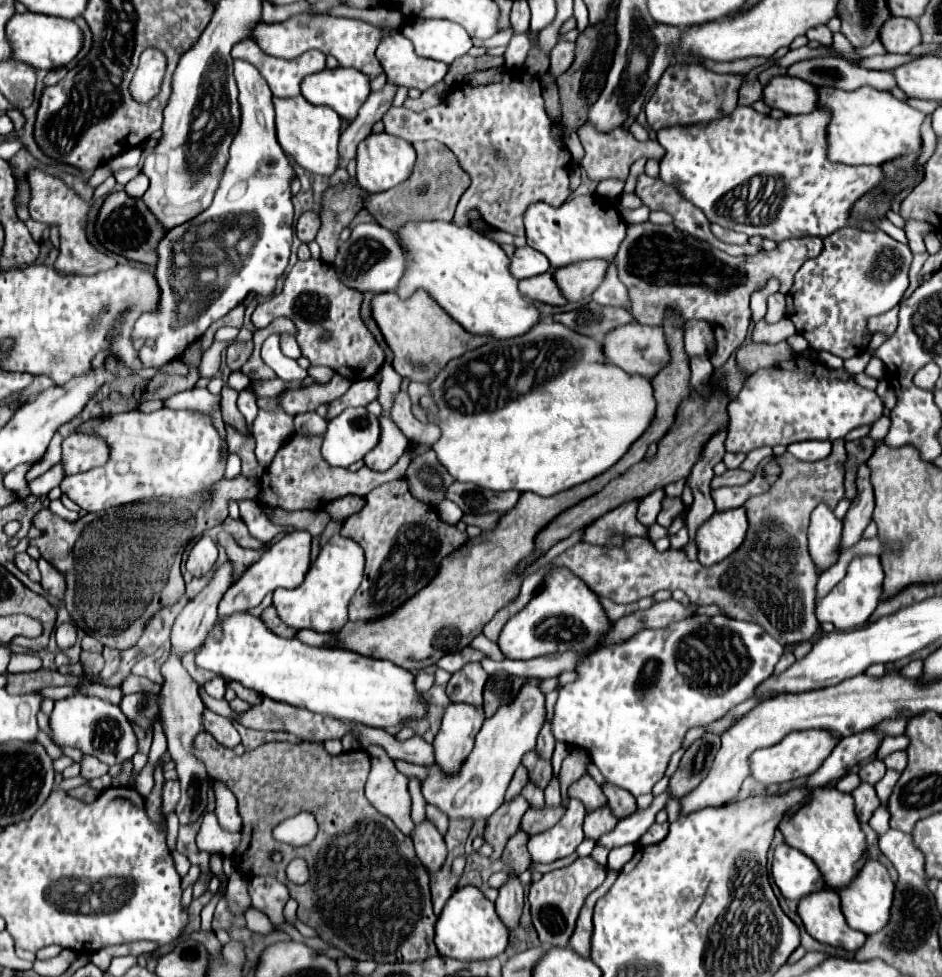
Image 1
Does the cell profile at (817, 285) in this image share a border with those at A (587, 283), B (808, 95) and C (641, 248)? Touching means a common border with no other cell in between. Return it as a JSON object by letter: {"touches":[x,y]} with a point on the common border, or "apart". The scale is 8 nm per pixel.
{"A":"apart","B":"apart","C":{"touches":[802,264]}}

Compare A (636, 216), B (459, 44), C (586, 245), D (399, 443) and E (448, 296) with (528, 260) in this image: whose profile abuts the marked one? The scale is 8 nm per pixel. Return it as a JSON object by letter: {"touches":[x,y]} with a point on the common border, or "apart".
{"A":"apart","B":"apart","C":{"touches":[541,253]},"D":"apart","E":{"touches":[510,270]}}

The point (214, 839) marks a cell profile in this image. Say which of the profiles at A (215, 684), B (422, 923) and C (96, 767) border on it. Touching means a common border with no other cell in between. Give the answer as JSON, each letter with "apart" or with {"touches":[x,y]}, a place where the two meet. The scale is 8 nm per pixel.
{"A":"apart","B":{"touches":[238,844]},"C":"apart"}

